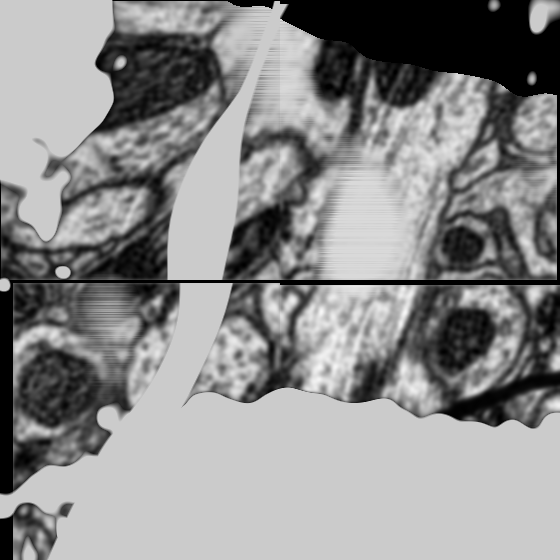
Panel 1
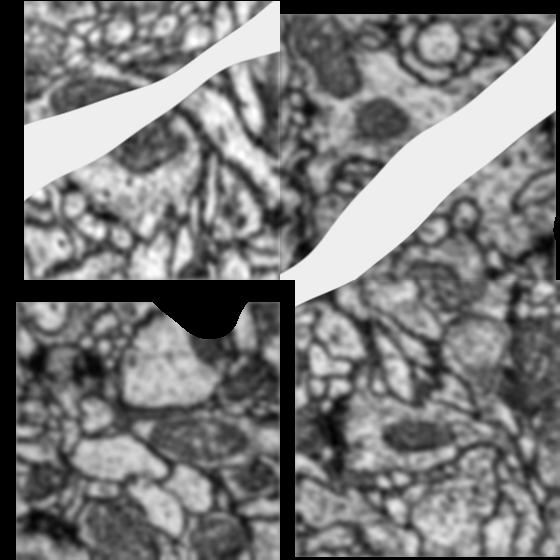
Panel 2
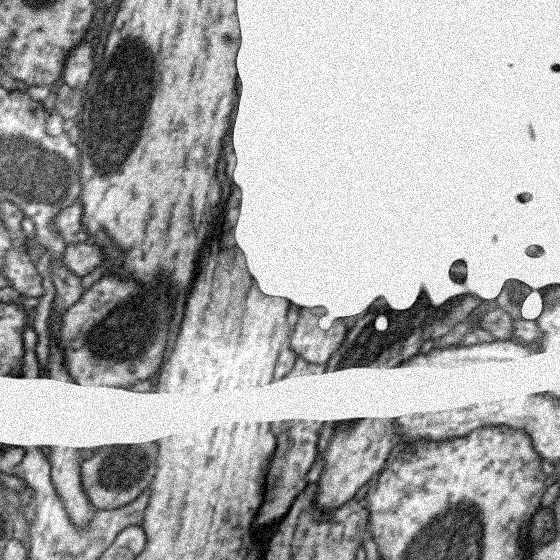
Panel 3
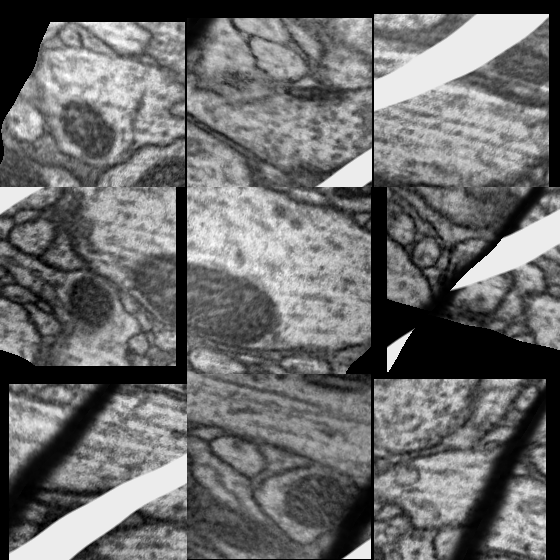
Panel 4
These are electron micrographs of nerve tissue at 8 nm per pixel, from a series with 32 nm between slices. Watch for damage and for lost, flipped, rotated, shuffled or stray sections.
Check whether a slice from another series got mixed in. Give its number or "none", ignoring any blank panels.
2

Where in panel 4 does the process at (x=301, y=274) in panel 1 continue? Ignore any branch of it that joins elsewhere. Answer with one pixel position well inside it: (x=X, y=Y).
(x=61, y=393)

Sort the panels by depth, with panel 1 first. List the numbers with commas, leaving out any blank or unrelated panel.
1, 3, 4

